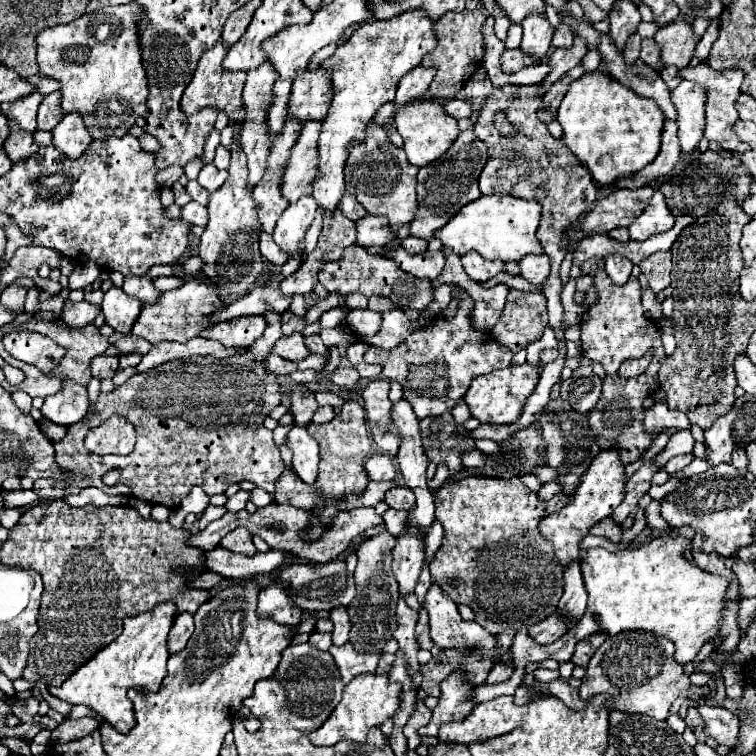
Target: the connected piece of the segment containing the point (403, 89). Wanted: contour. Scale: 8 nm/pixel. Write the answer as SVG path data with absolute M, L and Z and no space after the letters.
M422 67L412 69L398 83L398 91L396 91L394 103L398 107L406 107L406 105L410 105L414 101L424 99L428 95L428 87L430 87L432 79L434 79L434 69L422 69Z

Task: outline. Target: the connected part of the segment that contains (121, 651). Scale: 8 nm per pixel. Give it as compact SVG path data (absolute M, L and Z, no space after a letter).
M162 603L148 613L136 617L126 617L124 631L114 639L102 653L96 653L86 665L82 665L74 675L70 675L60 687L48 687L50 695L70 703L86 705L94 709L104 721L116 727L120 733L126 733L134 725L134 711L126 697L128 689L136 691L156 691L166 677L166 637L174 623L176 607L172 603Z

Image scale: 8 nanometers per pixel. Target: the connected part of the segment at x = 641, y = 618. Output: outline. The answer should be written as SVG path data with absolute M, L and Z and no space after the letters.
M670 533L668 537L652 539L648 545L638 549L624 549L616 553L610 553L606 549L588 549L588 561L580 563L588 591L588 609L584 617L572 627L570 633L564 633L564 637L550 645L538 645L528 635L528 629L520 629L510 647L514 657L514 675L510 677L512 681L498 685L478 685L476 701L482 703L498 695L514 695L516 687L520 686L520 681L524 678L528 663L540 663L547 659L568 661L574 653L574 645L596 633L612 637L622 631L646 631L652 635L668 637L676 647L674 659L680 665L690 663L704 641L718 635L718 619L726 599L728 579L710 575L700 567L688 563L682 557L682 549L686 545L686 537Z

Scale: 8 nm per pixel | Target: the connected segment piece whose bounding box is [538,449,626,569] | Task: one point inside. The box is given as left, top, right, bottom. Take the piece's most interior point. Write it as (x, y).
(600, 491)

